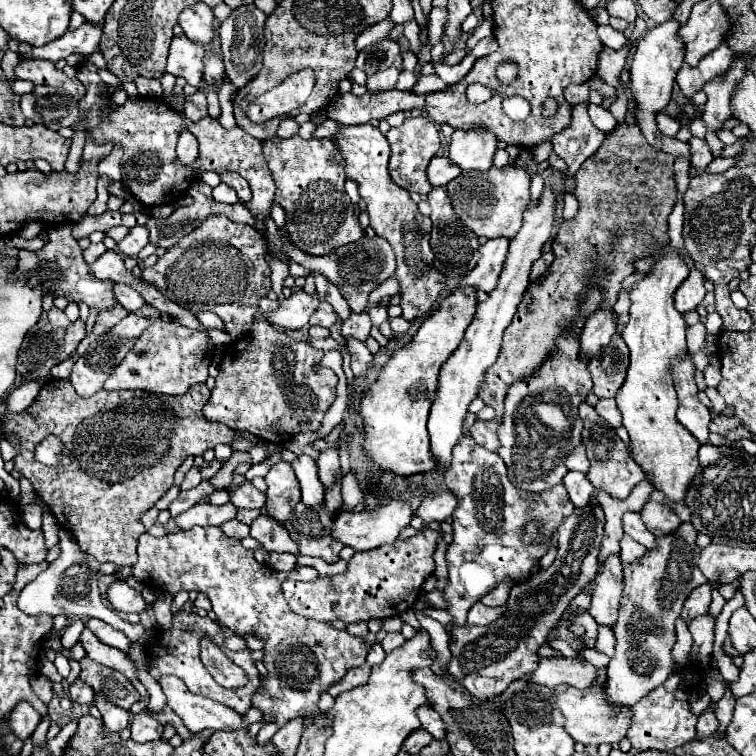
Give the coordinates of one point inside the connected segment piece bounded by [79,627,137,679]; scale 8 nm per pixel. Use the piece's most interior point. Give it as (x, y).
(103, 654)

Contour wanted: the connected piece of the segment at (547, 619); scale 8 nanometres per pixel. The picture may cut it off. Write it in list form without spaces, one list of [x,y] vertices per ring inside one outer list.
[[[593,507],[575,509],[567,521],[557,529],[557,559],[551,567],[517,583],[509,595],[509,613],[485,627],[455,625],[451,629],[451,663],[447,671],[473,697],[493,699],[501,695],[513,679],[535,671],[537,649],[547,641],[551,629],[557,627],[563,611],[571,599],[581,593],[583,585],[597,573],[597,555],[603,539],[603,523],[595,517]]]

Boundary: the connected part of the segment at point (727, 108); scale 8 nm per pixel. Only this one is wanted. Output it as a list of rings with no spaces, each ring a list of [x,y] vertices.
[[[735,59],[723,79],[711,81],[703,87],[703,91],[709,97],[709,101],[705,103],[703,113],[701,113],[701,121],[705,123],[707,131],[717,133],[723,129],[723,123],[727,119],[731,119],[731,95],[733,95],[737,83],[741,81],[741,77],[745,75],[745,67],[747,67],[745,59]]]

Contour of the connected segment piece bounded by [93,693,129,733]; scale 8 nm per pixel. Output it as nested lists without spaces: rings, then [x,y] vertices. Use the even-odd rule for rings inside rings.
[[[95,693],[95,707],[99,709],[101,717],[103,717],[103,723],[105,723],[105,729],[109,733],[119,733],[123,727],[129,725],[129,713],[117,705],[111,705],[107,701],[107,697],[103,697],[103,693]]]

